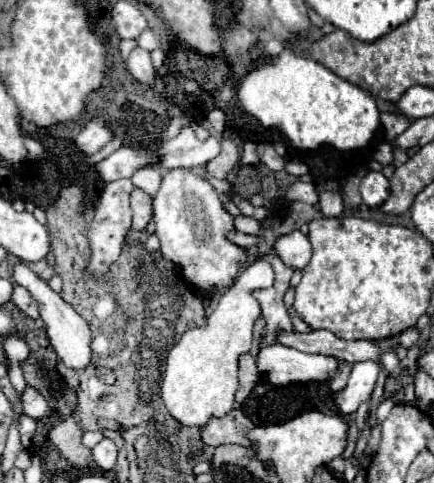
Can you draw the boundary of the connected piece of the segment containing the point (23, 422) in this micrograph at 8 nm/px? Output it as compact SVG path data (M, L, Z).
M25 413L19 415L19 419L17 419L17 429L19 429L19 433L21 433L21 441L23 441L25 447L31 445L31 437L33 437L33 433L35 433L35 427L37 427L37 421L35 421L33 417L29 417L29 415L25 415Z

